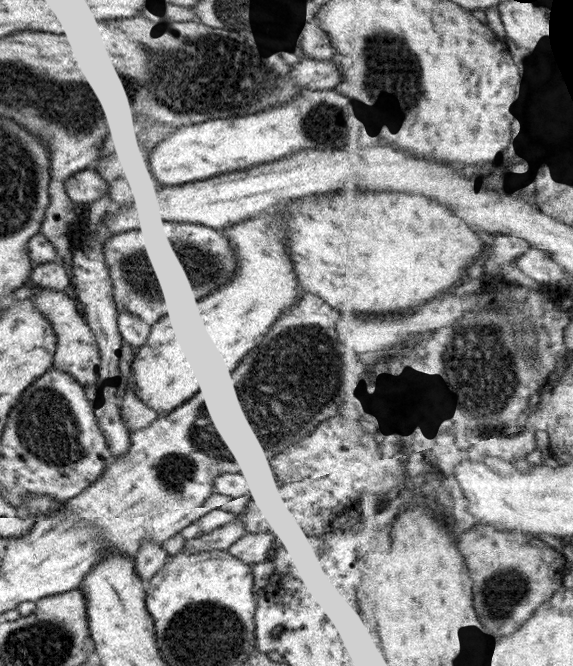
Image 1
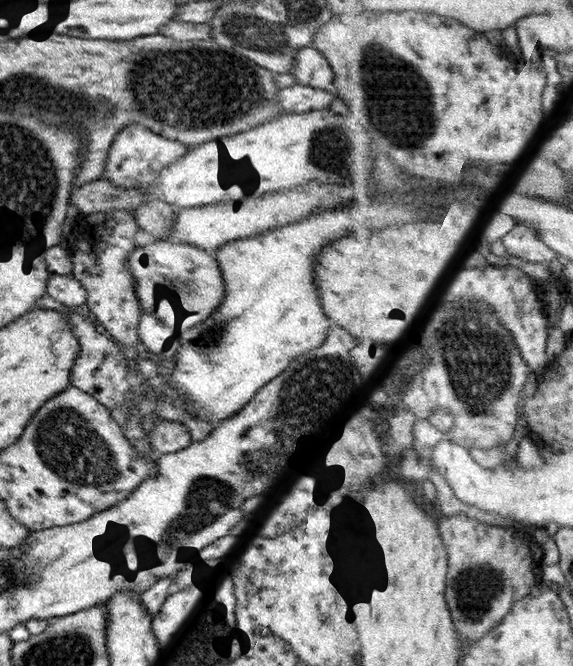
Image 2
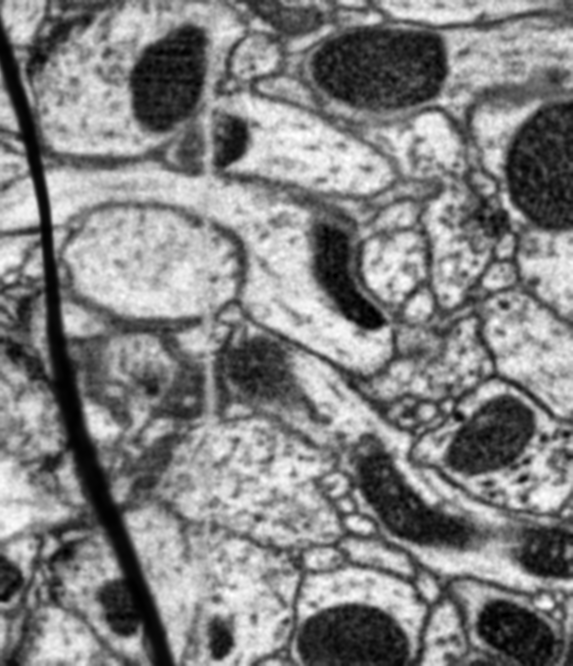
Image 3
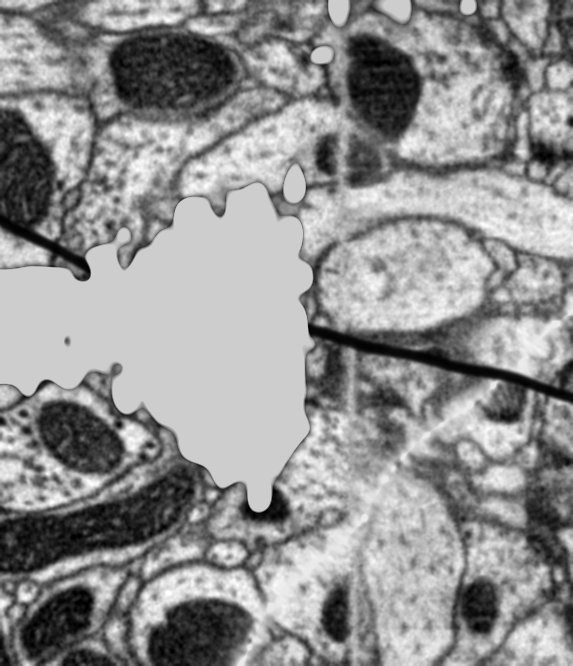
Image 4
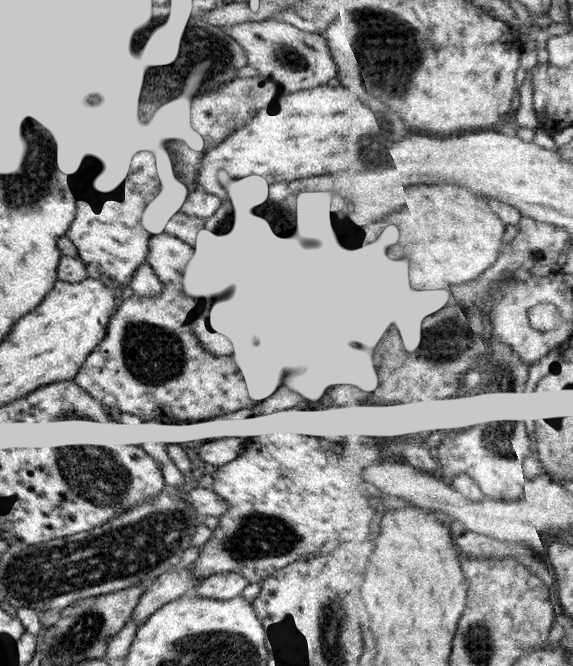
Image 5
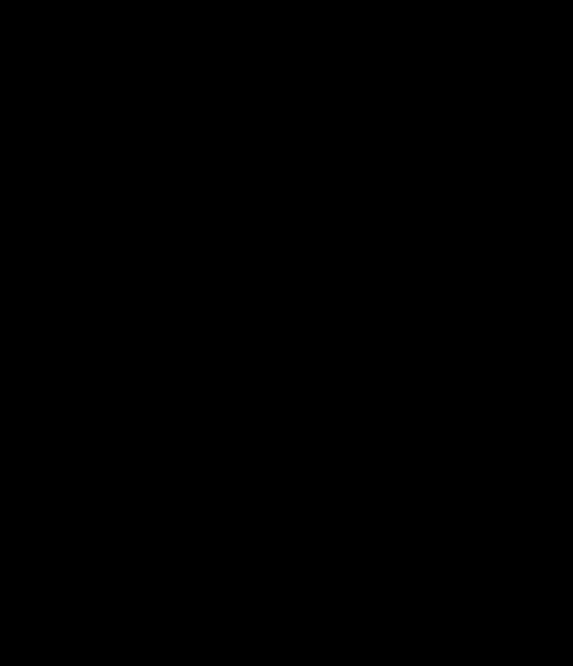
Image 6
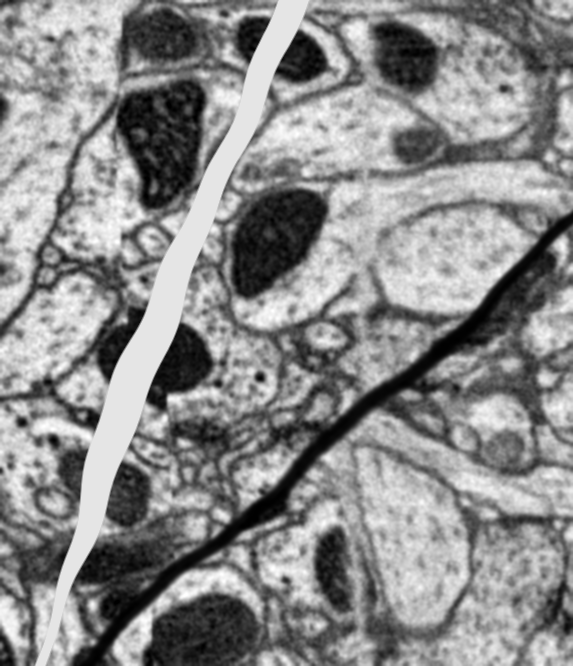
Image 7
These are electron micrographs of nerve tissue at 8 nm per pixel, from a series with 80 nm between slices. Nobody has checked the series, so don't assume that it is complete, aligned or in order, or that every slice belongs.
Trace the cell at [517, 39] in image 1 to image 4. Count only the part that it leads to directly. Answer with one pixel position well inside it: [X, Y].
[527, 13]

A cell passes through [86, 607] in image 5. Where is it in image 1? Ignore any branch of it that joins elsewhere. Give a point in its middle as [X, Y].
[56, 638]

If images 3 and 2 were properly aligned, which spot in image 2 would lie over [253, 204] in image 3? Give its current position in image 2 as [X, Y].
[314, 222]

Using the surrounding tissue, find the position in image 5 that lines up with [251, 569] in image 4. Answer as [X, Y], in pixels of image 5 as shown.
[255, 596]

